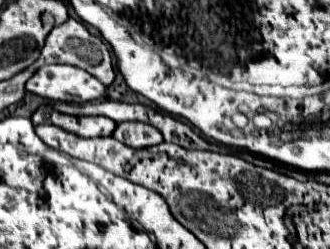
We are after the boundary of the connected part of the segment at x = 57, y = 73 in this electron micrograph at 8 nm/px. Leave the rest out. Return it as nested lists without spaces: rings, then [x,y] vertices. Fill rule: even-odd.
[[[63,64],[41,66],[27,80],[25,88],[47,100],[77,102],[77,104],[97,100],[105,94],[105,86],[97,82],[97,78],[93,78],[89,72]]]

